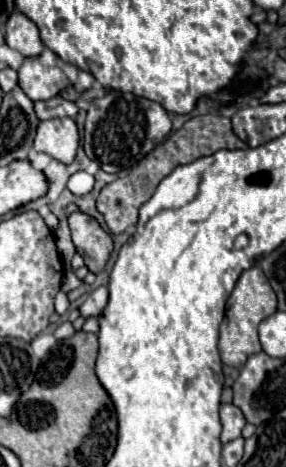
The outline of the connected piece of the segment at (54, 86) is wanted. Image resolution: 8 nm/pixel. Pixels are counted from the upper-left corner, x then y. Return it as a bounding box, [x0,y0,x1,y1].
[19,57,71,101]

